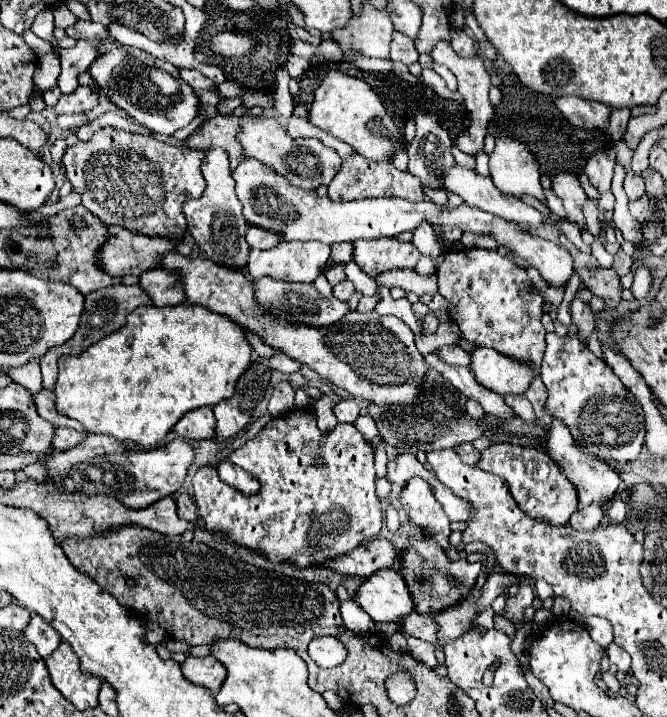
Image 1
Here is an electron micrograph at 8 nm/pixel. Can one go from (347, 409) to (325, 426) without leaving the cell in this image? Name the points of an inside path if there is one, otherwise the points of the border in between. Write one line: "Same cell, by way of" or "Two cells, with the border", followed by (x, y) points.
Two cells, with the border (338, 423), (332, 411), (332, 405), (334, 405), (334, 403), (337, 403), (339, 400), (342, 399)

